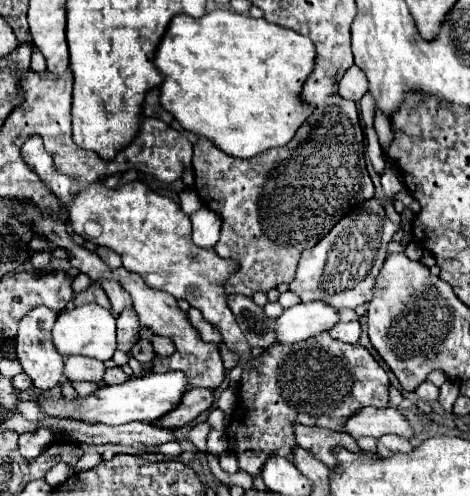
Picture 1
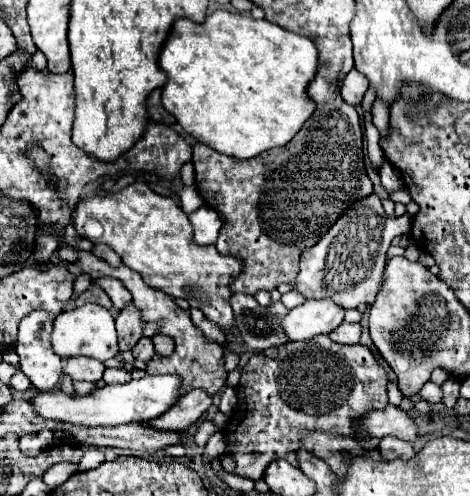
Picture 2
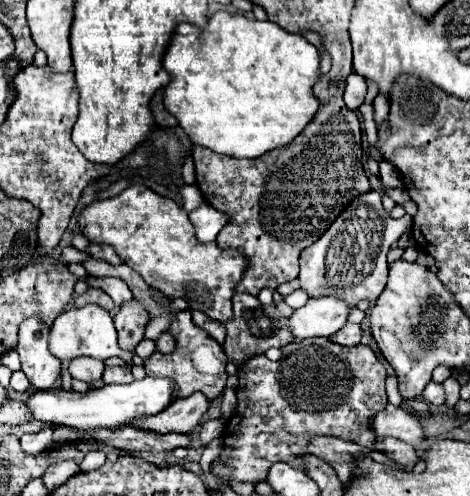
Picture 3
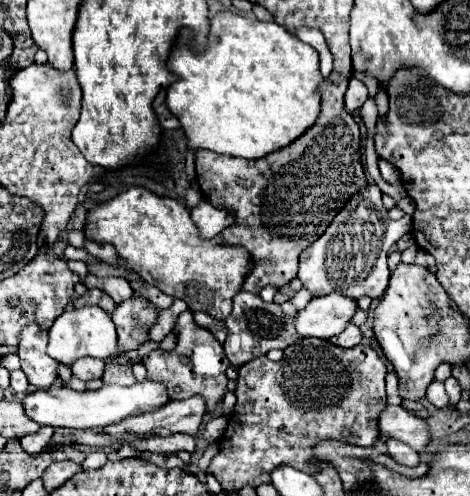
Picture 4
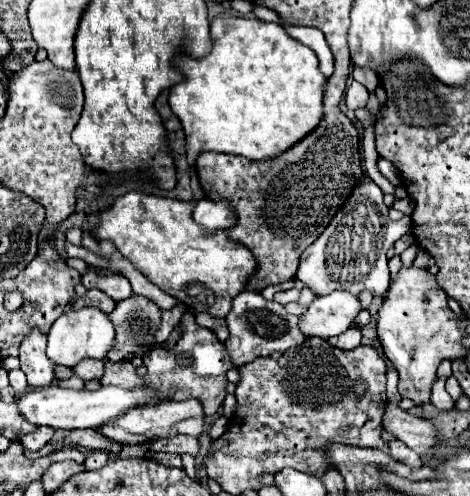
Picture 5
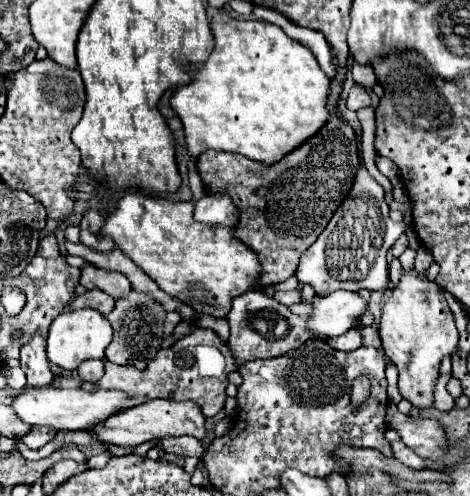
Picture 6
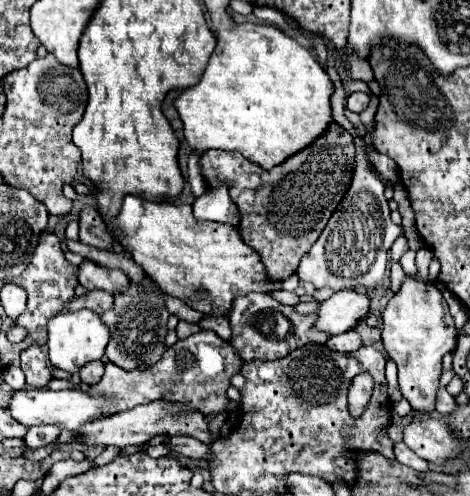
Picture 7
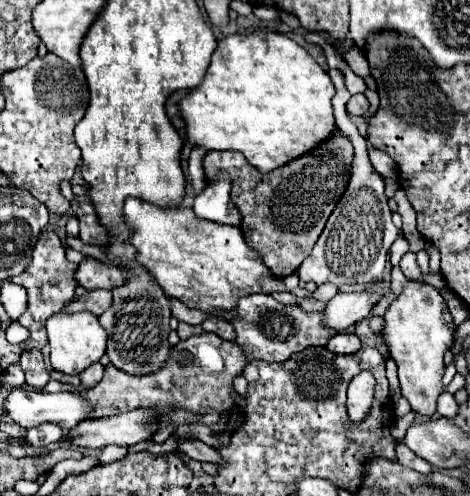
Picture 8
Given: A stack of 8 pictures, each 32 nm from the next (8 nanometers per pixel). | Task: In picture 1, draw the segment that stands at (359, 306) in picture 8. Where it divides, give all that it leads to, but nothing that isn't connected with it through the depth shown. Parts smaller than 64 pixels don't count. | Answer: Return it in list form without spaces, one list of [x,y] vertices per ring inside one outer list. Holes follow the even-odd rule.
[[[306,302],[286,308],[276,320],[276,342],[294,344],[330,330],[338,322],[338,314],[324,302]]]

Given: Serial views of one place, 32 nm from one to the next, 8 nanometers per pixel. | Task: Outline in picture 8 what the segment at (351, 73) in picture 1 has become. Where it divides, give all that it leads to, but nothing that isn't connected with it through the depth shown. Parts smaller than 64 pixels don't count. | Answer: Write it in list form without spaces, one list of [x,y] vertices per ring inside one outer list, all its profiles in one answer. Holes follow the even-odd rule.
[[[354,94],[348,104],[346,104],[348,112],[350,114],[356,114],[356,116],[362,116],[366,110],[368,110],[368,98],[364,94]]]

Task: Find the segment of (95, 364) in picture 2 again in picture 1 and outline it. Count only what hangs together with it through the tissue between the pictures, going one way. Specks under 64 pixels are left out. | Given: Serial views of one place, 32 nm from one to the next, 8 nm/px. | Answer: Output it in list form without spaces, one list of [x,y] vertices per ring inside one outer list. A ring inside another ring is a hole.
[[[68,356],[64,364],[64,376],[70,382],[76,380],[90,380],[90,382],[102,382],[104,380],[106,366],[100,360],[86,358],[86,356]]]

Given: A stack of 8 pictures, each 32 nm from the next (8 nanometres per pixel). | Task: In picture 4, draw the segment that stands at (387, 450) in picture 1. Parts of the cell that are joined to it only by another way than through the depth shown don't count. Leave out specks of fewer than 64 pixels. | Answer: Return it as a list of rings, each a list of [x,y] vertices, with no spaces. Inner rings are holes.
[[[388,438],[388,440],[386,440],[386,450],[388,450],[388,454],[390,454],[398,464],[416,466],[416,464],[420,462],[420,456],[418,456],[412,448],[408,448],[408,444],[398,442],[398,440],[394,440],[394,438]]]

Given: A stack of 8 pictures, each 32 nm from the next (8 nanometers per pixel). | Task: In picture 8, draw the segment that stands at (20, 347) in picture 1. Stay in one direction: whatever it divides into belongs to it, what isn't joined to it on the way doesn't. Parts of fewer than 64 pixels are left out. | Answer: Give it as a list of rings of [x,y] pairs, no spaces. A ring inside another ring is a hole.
[[[30,348],[26,352],[22,352],[22,358],[20,358],[20,366],[26,374],[26,384],[34,390],[42,390],[48,380],[50,380],[50,374],[46,370],[46,364],[44,364],[44,356],[40,350],[36,348]]]

